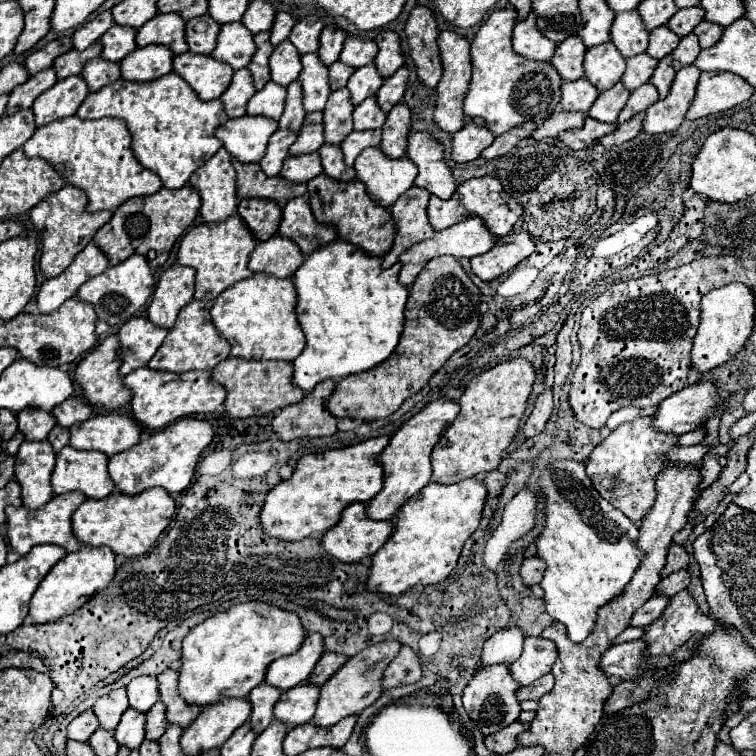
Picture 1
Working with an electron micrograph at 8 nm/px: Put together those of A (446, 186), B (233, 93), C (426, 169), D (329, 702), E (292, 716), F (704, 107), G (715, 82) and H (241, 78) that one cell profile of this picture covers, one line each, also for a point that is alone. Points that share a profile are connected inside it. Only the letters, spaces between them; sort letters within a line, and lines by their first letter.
A C
B H
D
E
F G

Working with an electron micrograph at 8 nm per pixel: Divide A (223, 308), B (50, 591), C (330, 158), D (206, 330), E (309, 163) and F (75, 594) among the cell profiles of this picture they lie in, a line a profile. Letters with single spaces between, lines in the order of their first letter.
A
B F
C
D
E

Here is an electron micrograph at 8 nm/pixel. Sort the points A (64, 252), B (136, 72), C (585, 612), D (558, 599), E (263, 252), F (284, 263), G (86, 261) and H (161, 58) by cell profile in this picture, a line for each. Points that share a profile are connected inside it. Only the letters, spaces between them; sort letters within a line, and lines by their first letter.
A
B H
C D
E F
G

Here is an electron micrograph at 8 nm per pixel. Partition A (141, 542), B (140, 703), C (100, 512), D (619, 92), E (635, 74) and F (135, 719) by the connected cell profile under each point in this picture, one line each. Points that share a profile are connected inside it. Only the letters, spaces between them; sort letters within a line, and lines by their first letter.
A C
B
D
E
F

